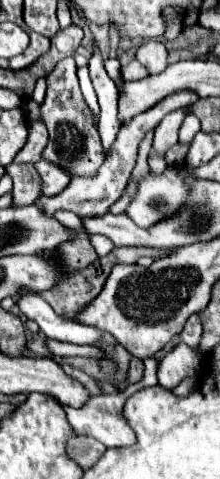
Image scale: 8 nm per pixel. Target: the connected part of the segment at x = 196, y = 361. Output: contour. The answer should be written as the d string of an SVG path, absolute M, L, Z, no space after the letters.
M180 343L170 353L162 357L158 363L158 385L164 389L174 389L184 377L188 375L202 375L204 373L204 355Z

